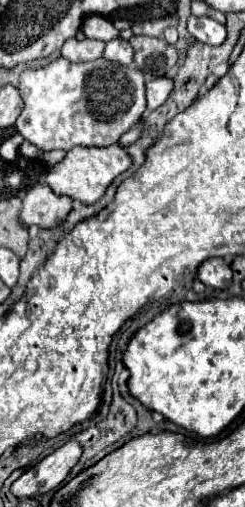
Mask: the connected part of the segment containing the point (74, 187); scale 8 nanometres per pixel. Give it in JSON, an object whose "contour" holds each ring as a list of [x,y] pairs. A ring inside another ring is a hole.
{"contour":[[[113,144],[113,146],[107,146],[107,148],[83,148],[83,146],[77,146],[75,150],[67,152],[63,162],[49,168],[45,180],[47,180],[47,186],[55,194],[71,196],[73,200],[77,200],[77,202],[81,202],[85,206],[91,206],[105,194],[105,190],[113,182],[113,178],[117,178],[129,166],[131,166],[131,158],[119,144]]]}

